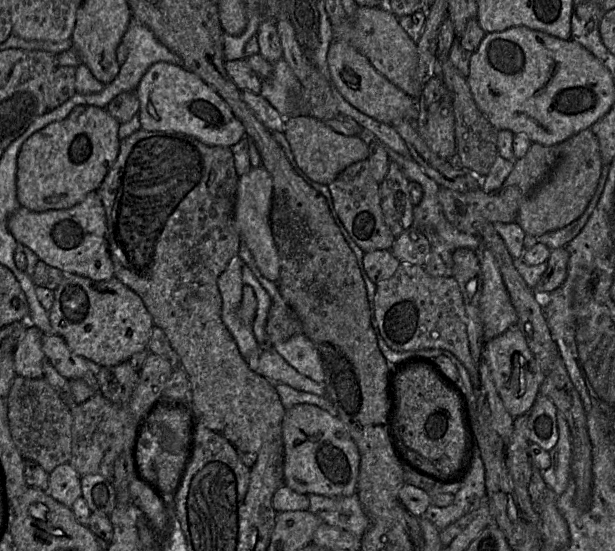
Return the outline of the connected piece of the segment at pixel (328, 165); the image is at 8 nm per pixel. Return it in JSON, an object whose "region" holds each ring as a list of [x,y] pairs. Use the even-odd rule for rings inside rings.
{"region":[[[313,117],[284,118],[284,135],[297,165],[312,181],[330,185],[349,165],[368,158],[368,145],[359,136],[346,136]]]}

